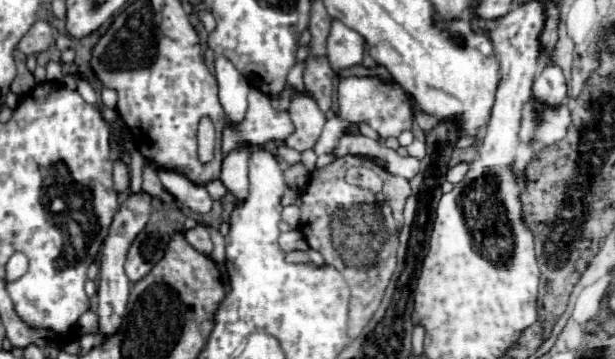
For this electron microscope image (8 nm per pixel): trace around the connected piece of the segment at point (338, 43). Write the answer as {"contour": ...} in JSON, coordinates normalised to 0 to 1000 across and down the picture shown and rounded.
{"contour":[[[541,58],[538,97],[532,109],[532,159],[545,203],[567,192],[590,164],[590,109],[571,75],[554,58]]]}

